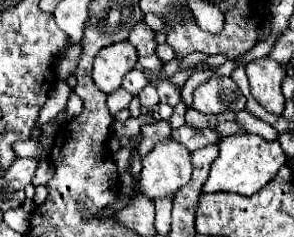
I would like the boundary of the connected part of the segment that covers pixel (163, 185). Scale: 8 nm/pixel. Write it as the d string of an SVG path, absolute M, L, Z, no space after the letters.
M175 140L157 144L145 158L139 176L139 192L149 200L173 198L179 186L185 186L191 178L189 152Z

